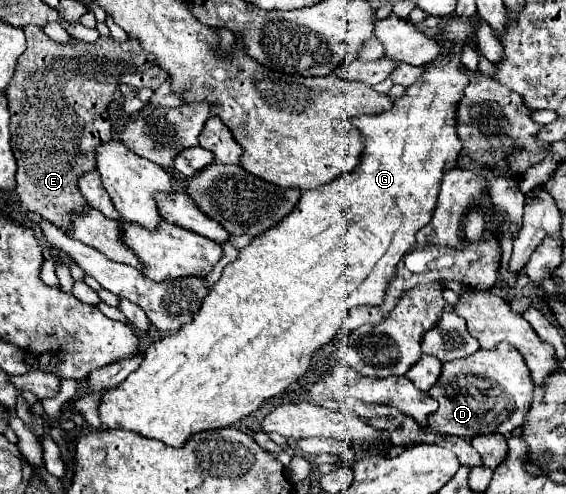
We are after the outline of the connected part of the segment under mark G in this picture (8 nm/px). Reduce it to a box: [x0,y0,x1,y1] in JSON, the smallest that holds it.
[99,17,475,447]

